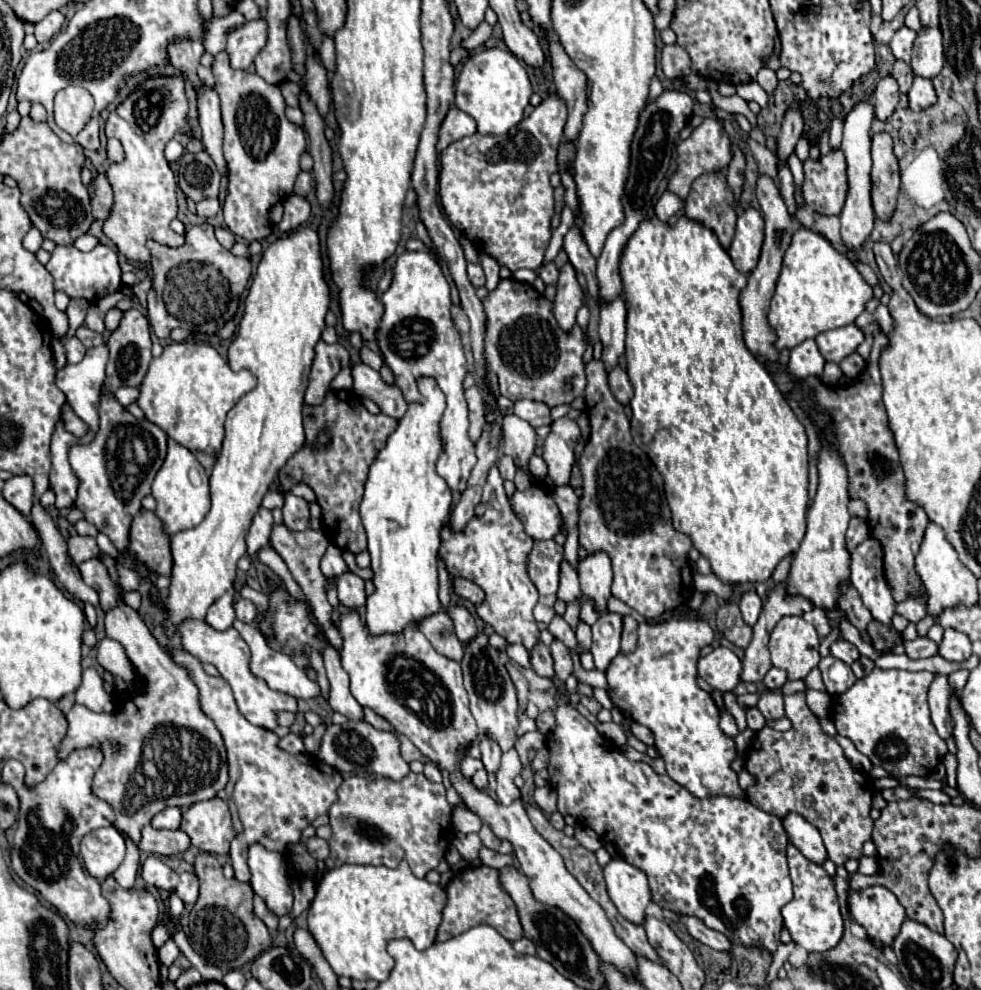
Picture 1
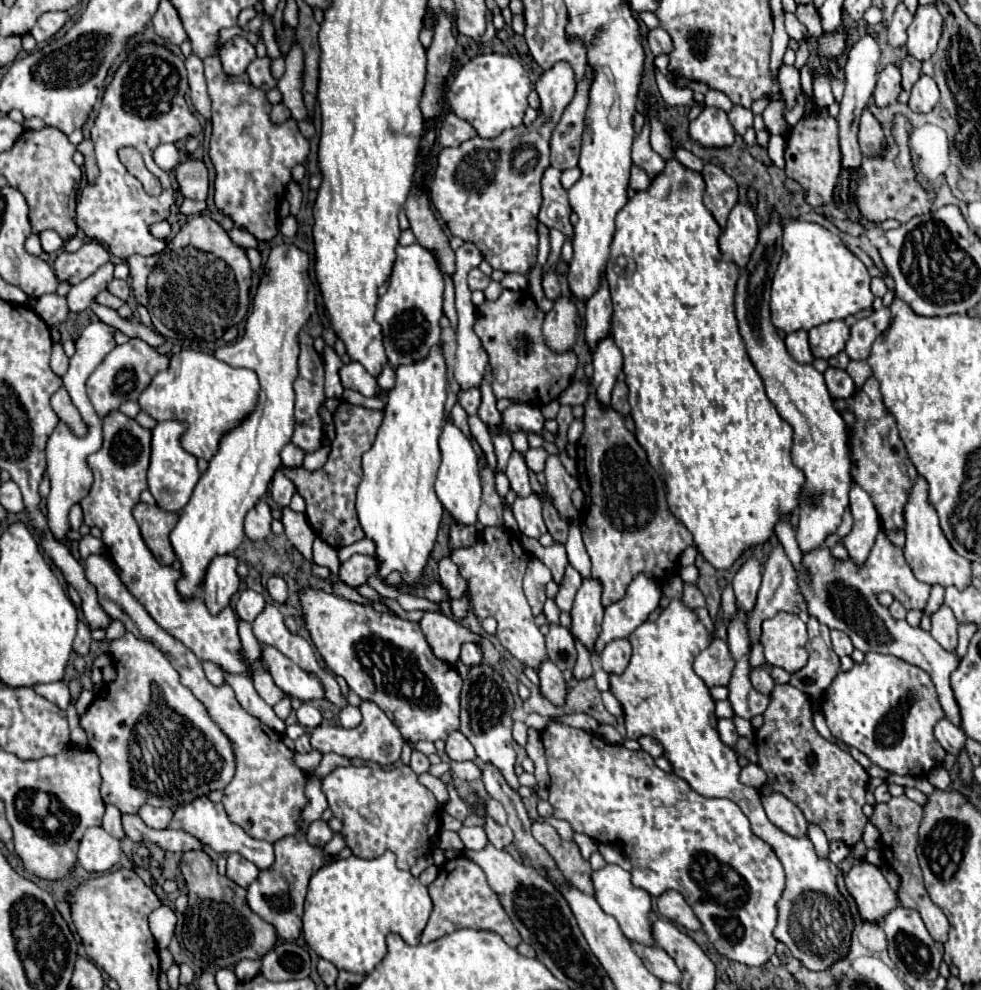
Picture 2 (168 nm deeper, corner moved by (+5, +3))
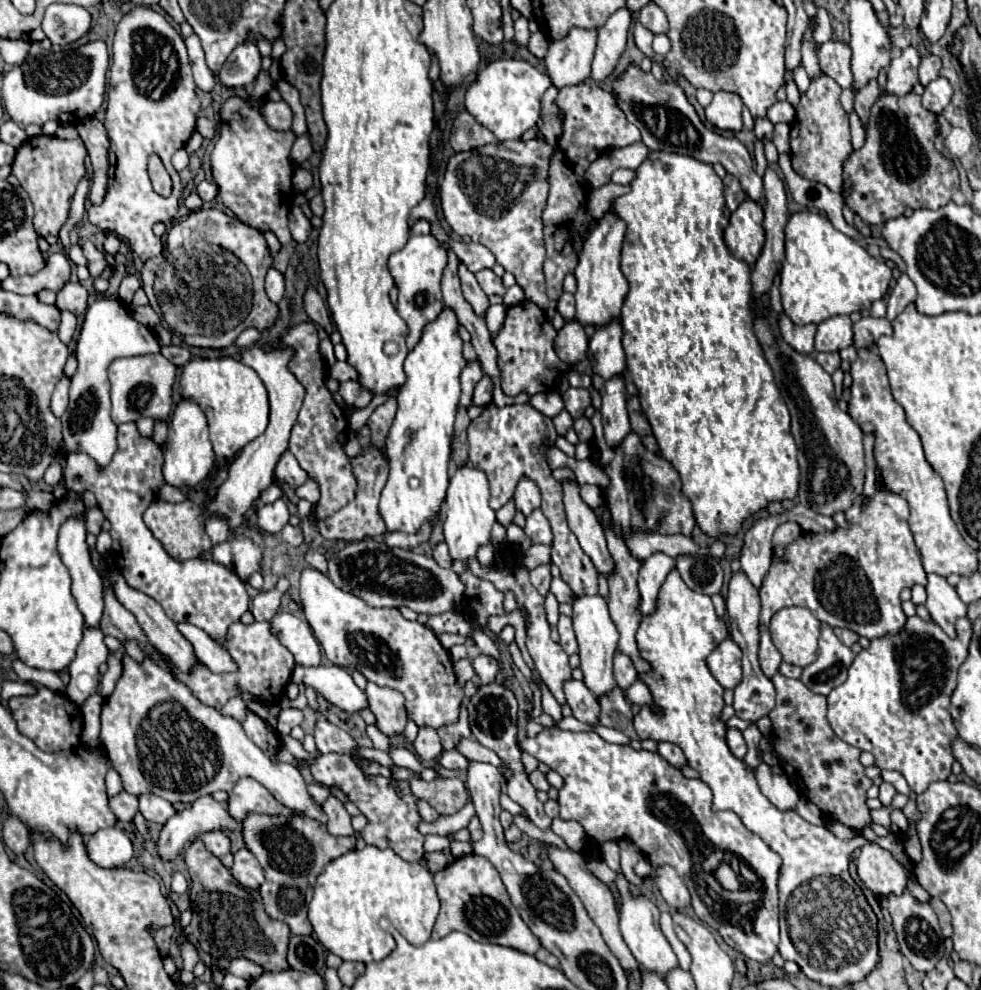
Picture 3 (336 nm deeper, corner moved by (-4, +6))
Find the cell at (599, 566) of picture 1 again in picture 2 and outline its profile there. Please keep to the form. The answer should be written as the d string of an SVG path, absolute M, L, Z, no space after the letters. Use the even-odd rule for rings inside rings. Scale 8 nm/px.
M584 579L580 591L576 593L574 605L572 605L572 625L570 633L590 651L594 653L594 643L600 635L602 627L602 615L604 607L600 603L600 583L596 579Z

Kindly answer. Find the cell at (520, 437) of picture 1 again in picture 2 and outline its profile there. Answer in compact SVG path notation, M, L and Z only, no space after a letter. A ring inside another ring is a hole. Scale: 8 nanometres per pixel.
M514 451L512 457L510 457L506 477L508 477L510 487L516 491L518 497L532 495L532 489L530 489L530 483L528 483L528 467L526 467L524 457L518 451Z

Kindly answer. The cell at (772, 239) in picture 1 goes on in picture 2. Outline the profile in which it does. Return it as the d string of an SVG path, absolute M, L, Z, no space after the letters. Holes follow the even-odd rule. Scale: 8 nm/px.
M772 215L772 221L762 229L758 245L750 257L750 263L742 269L740 279L738 279L738 287L736 287L736 319L740 325L740 335L744 337L748 355L756 367L756 371L760 373L764 387L766 387L766 395L768 399L774 403L774 407L778 409L778 413L792 425L794 429L794 445L792 445L792 463L804 473L806 481L800 489L800 497L798 497L798 545L802 551L810 551L816 547L824 545L824 539L836 531L836 527L842 521L842 513L848 507L848 493L852 487L852 475L850 475L850 453L848 453L848 431L846 431L846 423L840 417L840 413L834 409L832 405L832 397L826 389L824 377L822 373L818 373L812 365L802 365L798 361L794 361L786 347L782 337L776 333L776 327L770 321L770 283L772 277L776 273L778 261L782 255L782 225L778 223L778 217Z

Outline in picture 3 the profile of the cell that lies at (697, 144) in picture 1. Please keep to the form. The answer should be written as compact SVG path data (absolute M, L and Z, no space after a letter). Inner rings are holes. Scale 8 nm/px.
M717 92L711 104L705 108L705 116L715 128L737 132L743 128L741 110L743 110L743 102L737 94Z

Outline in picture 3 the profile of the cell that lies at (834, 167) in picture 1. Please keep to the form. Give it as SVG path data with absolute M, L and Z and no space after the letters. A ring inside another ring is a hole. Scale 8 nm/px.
M821 74L817 80L811 80L811 86L801 94L795 122L791 124L791 164L797 174L807 180L821 182L833 192L843 188L843 164L853 152L849 118L841 106L841 88L835 80Z

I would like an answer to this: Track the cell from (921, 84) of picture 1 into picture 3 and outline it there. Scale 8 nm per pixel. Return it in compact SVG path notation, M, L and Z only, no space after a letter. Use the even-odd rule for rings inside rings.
M939 76L937 80L933 80L931 84L925 86L925 92L923 92L923 106L925 106L929 112L941 114L943 108L951 102L951 96L953 96L951 84L949 84L945 78Z

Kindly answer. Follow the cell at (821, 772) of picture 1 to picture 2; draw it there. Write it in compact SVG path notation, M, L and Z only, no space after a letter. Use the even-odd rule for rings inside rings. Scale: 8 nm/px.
M774 685L762 717L764 725L756 731L758 765L766 771L768 783L760 791L780 791L800 807L810 823L818 823L828 839L844 841L850 847L856 845L868 821L862 813L868 773L850 753L826 741L814 729L810 699L796 687Z

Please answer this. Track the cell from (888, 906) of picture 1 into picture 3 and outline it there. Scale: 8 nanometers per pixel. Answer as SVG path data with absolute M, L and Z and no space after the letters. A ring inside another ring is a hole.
M879 844L863 846L855 864L861 882L879 900L887 900L891 894L899 896L905 890L905 868Z

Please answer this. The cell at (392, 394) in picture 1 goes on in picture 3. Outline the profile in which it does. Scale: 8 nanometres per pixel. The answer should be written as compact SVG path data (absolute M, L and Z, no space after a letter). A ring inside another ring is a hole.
M335 362L331 368L331 378L339 380L339 382L357 380L357 370L349 362Z

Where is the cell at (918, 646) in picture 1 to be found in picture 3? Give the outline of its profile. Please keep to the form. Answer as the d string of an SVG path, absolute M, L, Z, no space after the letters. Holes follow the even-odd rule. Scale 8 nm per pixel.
M877 490L867 508L863 508L861 498L857 498L855 504L845 512L845 516L851 528L847 530L837 528L831 534L803 532L793 544L787 546L785 560L775 560L771 564L767 580L759 590L763 626L768 626L771 616L781 608L803 606L803 608L809 608L819 622L829 624L831 628L849 628L869 640L891 636L901 632L901 628L905 628L907 616L901 610L899 592L903 588L913 588L915 584L921 584L921 586L927 584L927 574L921 566L921 554L913 542L913 536L907 524L907 518L909 518L907 502L893 492Z

